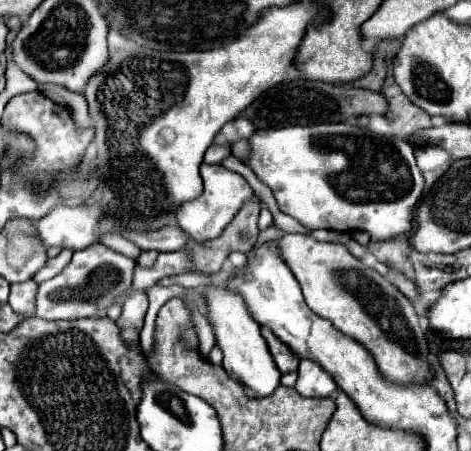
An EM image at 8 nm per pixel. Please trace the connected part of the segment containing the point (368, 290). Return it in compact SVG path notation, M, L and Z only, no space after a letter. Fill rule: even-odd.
M286 233L282 239L278 239L278 247L280 247L280 257L284 259L284 263L290 267L290 271L298 279L308 307L314 313L318 313L320 317L332 321L332 325L338 331L342 331L344 335L348 335L354 341L358 341L360 345L364 345L372 353L374 361L378 365L378 371L382 373L382 377L386 381L408 385L408 383L426 383L434 377L434 371L428 365L428 343L426 343L424 331L418 325L418 315L416 315L412 303L394 285L390 285L386 281L386 277L382 277L374 269L364 267L360 263L360 259L356 259L346 249L346 245L322 243L308 235Z

